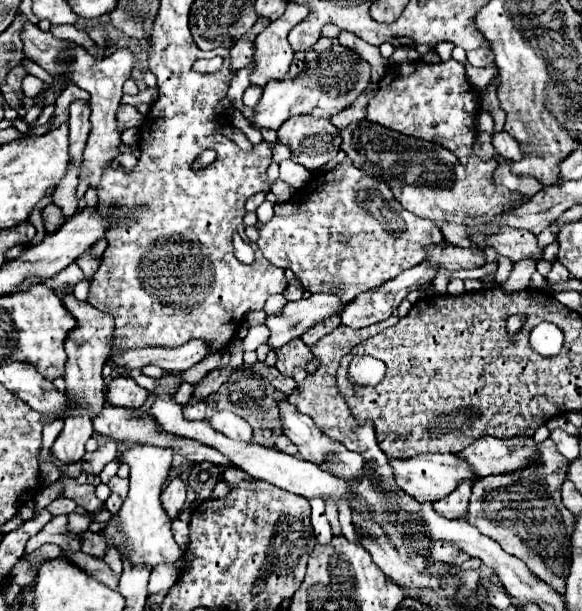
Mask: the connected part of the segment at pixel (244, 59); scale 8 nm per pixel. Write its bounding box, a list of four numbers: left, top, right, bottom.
[231,20,267,72]

